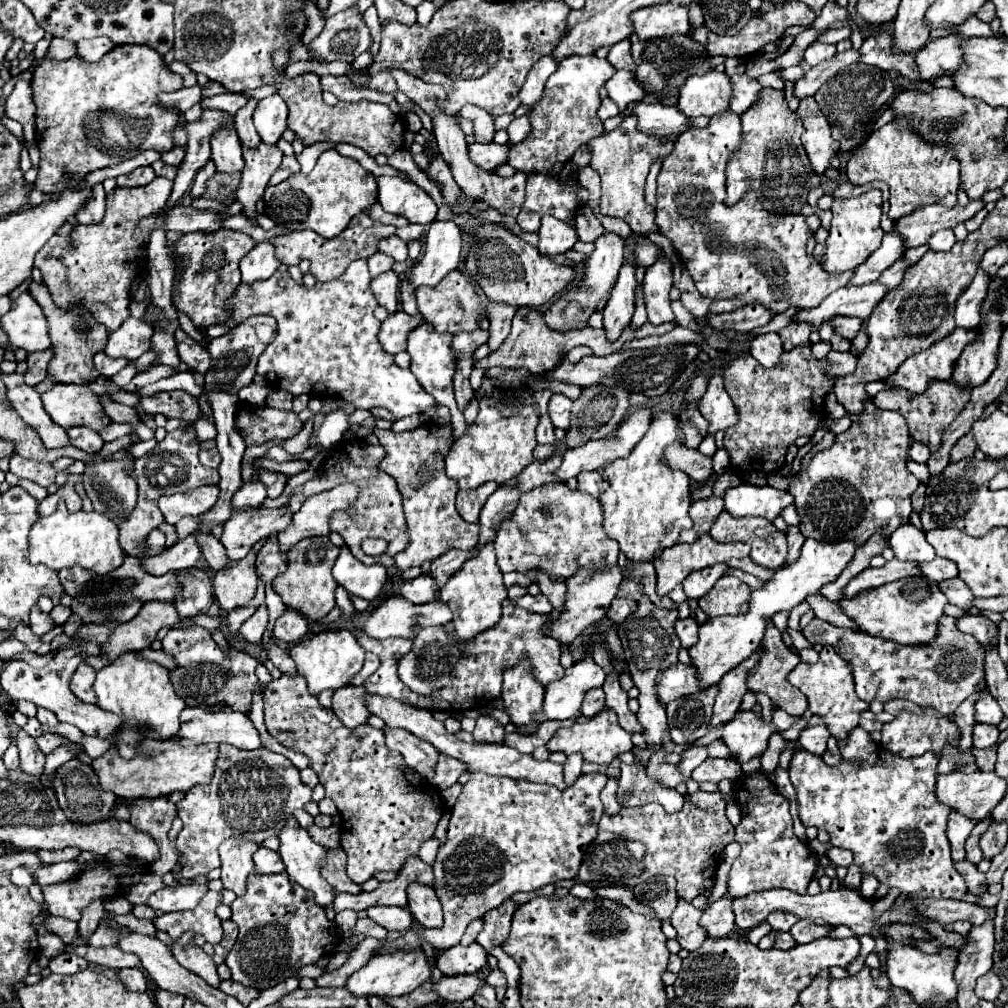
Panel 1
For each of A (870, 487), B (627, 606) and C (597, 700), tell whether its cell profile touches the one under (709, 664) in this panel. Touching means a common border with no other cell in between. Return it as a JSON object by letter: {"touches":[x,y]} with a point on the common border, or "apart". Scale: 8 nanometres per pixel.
{"A":{"touches":[832,543]},"B":"apart","C":"apart"}

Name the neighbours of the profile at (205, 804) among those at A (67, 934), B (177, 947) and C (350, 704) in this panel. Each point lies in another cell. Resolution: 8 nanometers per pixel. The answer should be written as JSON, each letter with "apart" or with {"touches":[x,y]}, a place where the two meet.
{"A":"apart","B":"apart","C":"apart"}

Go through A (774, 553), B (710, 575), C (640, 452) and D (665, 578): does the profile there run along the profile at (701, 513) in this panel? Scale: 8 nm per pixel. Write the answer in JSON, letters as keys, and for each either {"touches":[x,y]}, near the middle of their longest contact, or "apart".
{"A":{"touches":[714,522]},"B":"apart","C":{"touches":[691,523]},"D":{"touches":[702,535]}}

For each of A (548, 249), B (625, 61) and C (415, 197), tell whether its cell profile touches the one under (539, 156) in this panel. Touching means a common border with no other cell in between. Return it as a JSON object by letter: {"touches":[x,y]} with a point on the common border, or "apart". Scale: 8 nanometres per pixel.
{"A":"apart","B":{"touches":[610,64]},"C":"apart"}

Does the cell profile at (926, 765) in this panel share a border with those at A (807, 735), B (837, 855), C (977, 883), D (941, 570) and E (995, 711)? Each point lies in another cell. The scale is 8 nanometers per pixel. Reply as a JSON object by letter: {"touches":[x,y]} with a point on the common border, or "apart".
{"A":{"touches":[809,752]},"B":{"touches":[847,851]},"C":{"touches":[961,875]},"D":"apart","E":"apart"}

